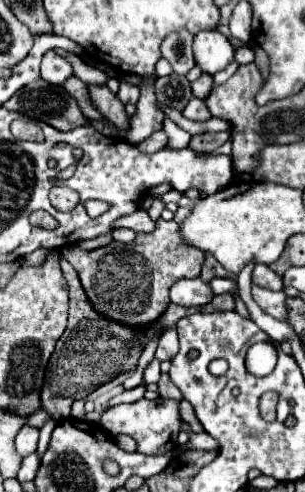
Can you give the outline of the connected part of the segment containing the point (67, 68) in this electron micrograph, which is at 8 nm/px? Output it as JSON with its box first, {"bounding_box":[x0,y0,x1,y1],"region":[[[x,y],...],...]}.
{"bounding_box":[41,51,73,85],"region":[[[47,51],[41,61],[41,77],[51,85],[63,85],[73,75],[73,67],[55,51]]]}

